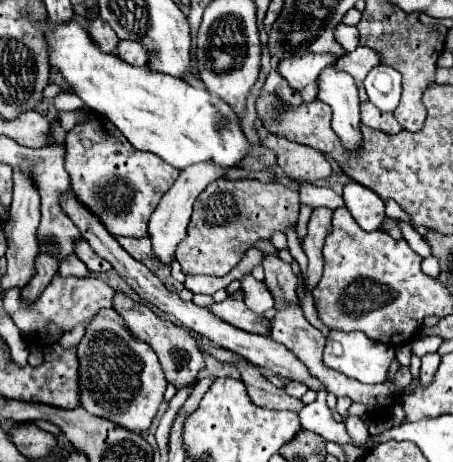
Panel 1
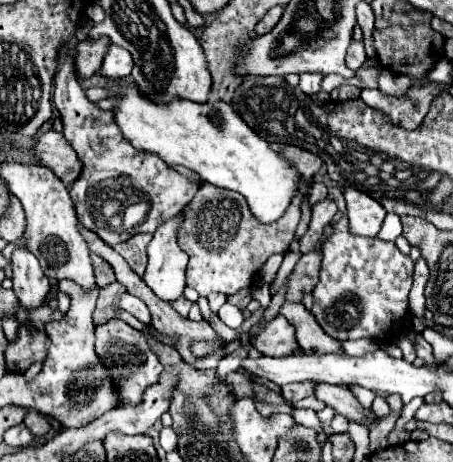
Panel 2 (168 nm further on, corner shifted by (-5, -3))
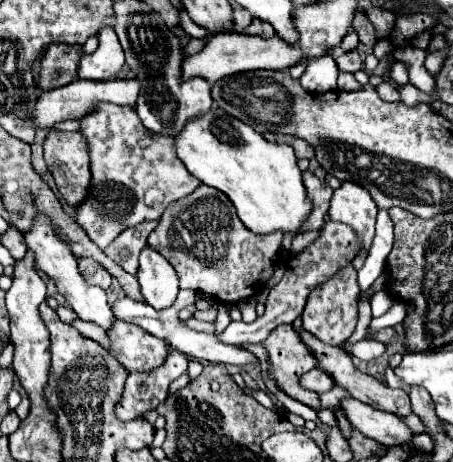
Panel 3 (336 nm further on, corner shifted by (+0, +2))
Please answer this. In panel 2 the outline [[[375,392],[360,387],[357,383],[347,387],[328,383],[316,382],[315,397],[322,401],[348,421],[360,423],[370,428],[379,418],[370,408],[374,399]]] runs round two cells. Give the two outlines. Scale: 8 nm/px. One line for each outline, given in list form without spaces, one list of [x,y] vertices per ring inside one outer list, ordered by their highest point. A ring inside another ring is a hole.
[[[316,382],[315,397],[350,422],[354,421],[370,428],[370,425],[379,420],[371,408],[366,409],[360,404],[348,386]]]
[[[357,383],[348,385],[350,391],[353,392],[353,395],[356,396],[356,399],[360,401],[360,404],[363,405],[366,409],[370,408],[374,399],[375,399],[375,392],[370,391],[369,389],[360,387]]]

